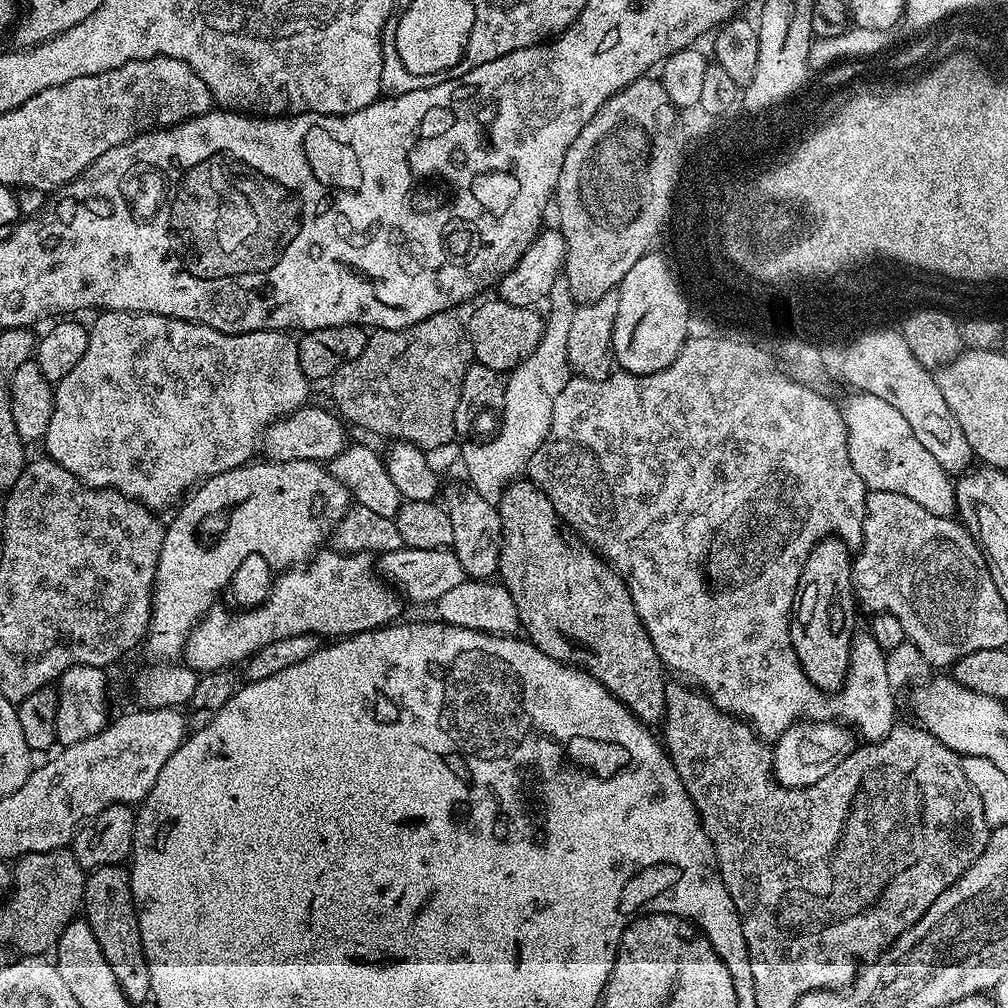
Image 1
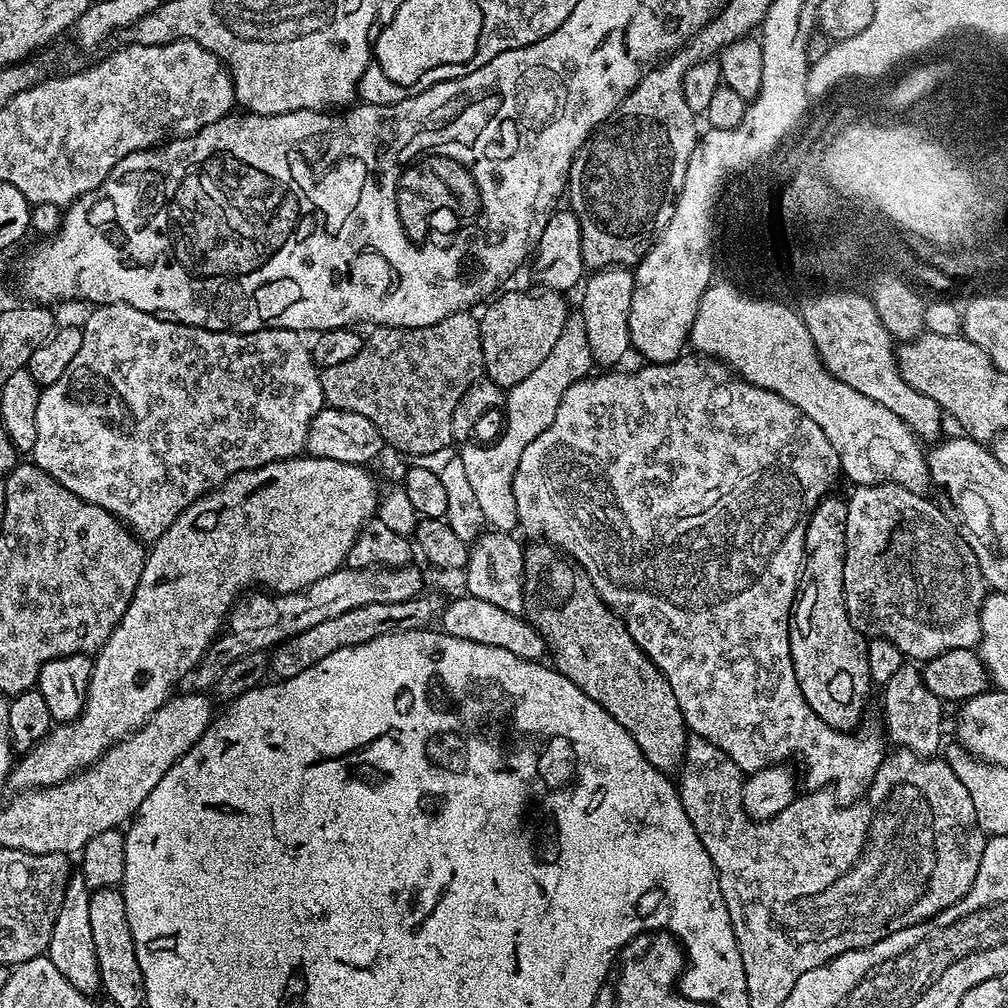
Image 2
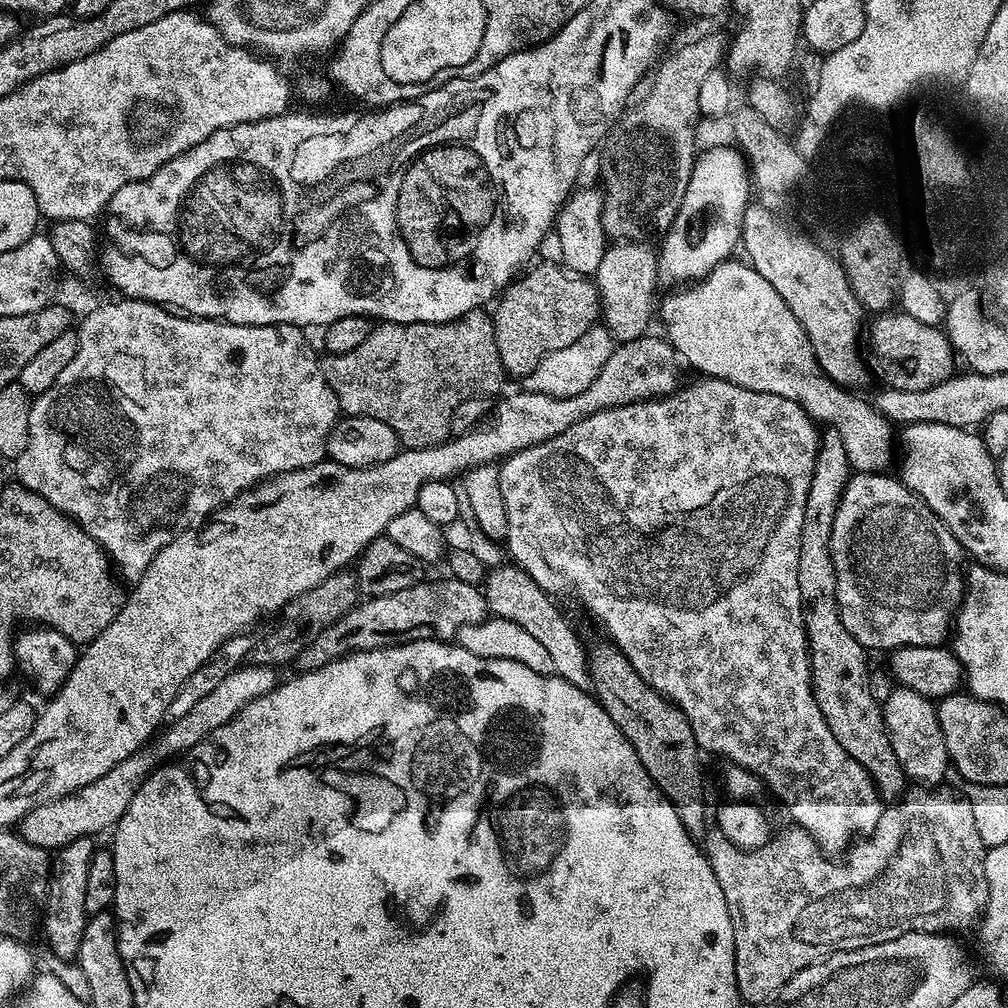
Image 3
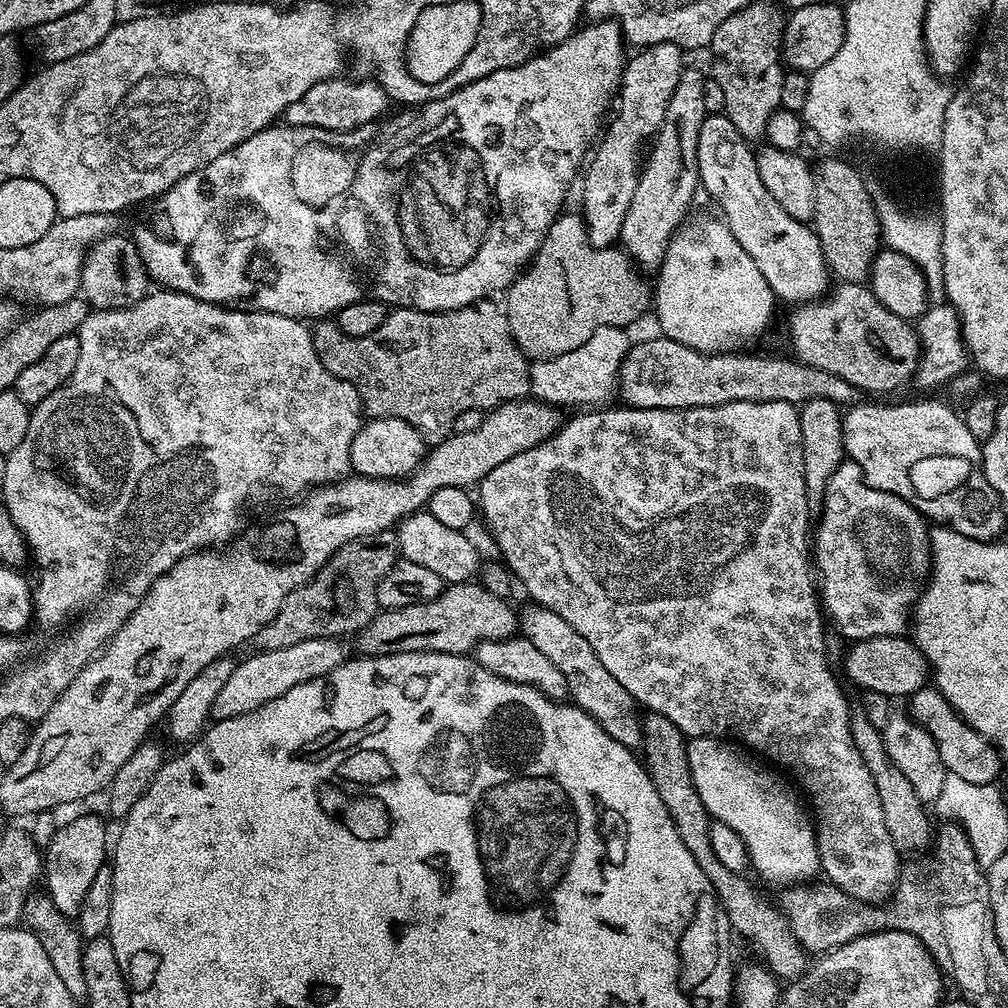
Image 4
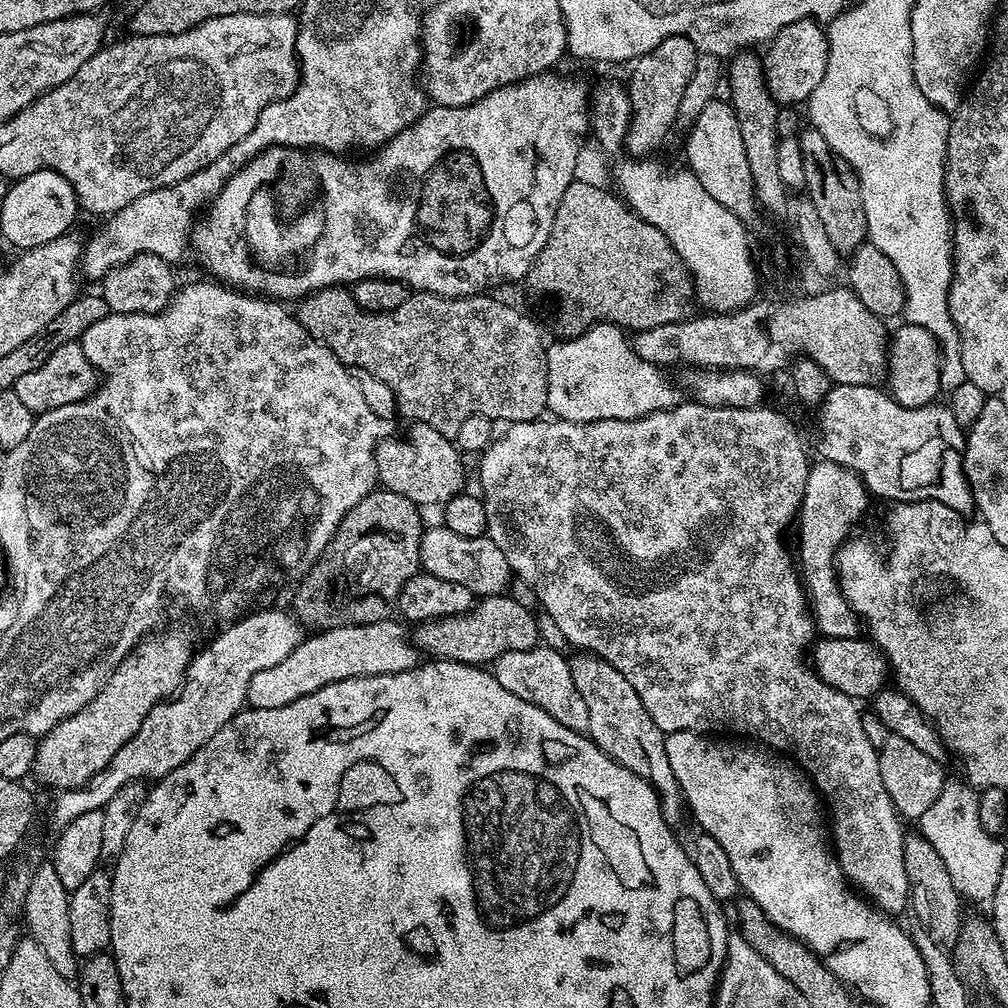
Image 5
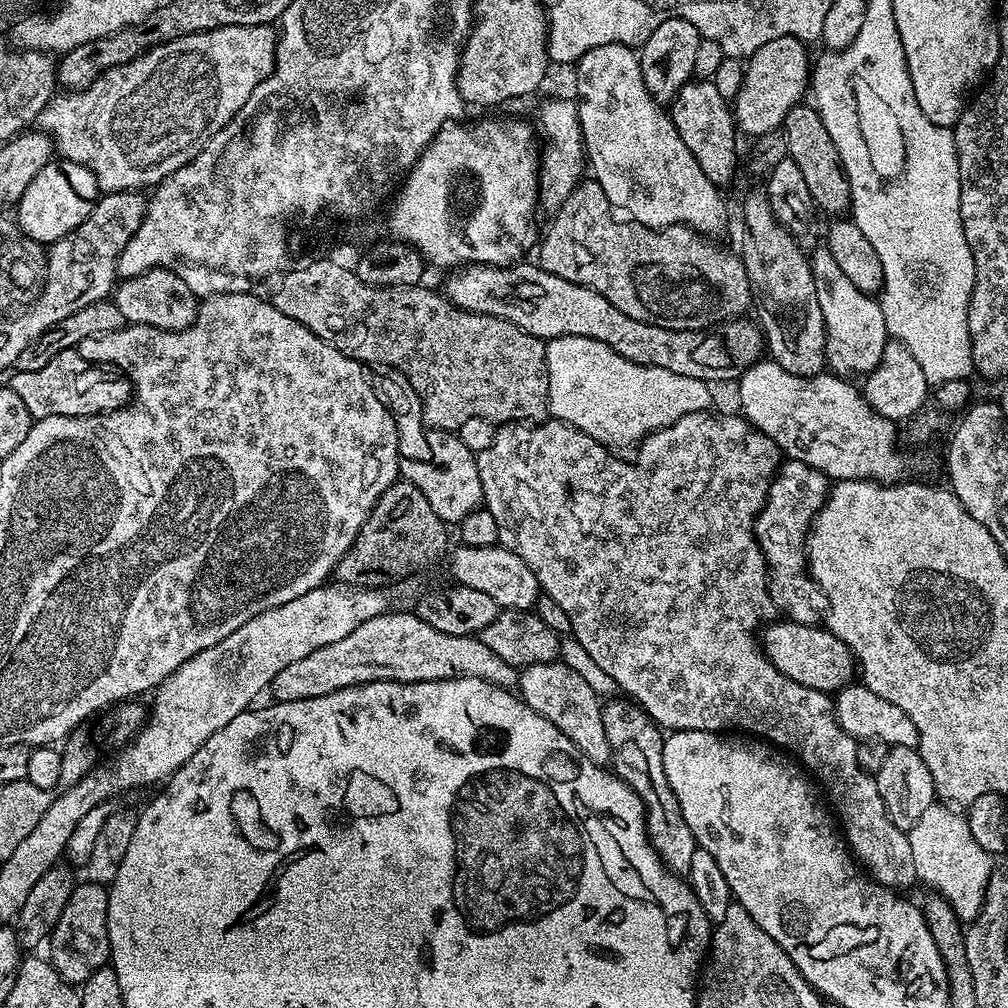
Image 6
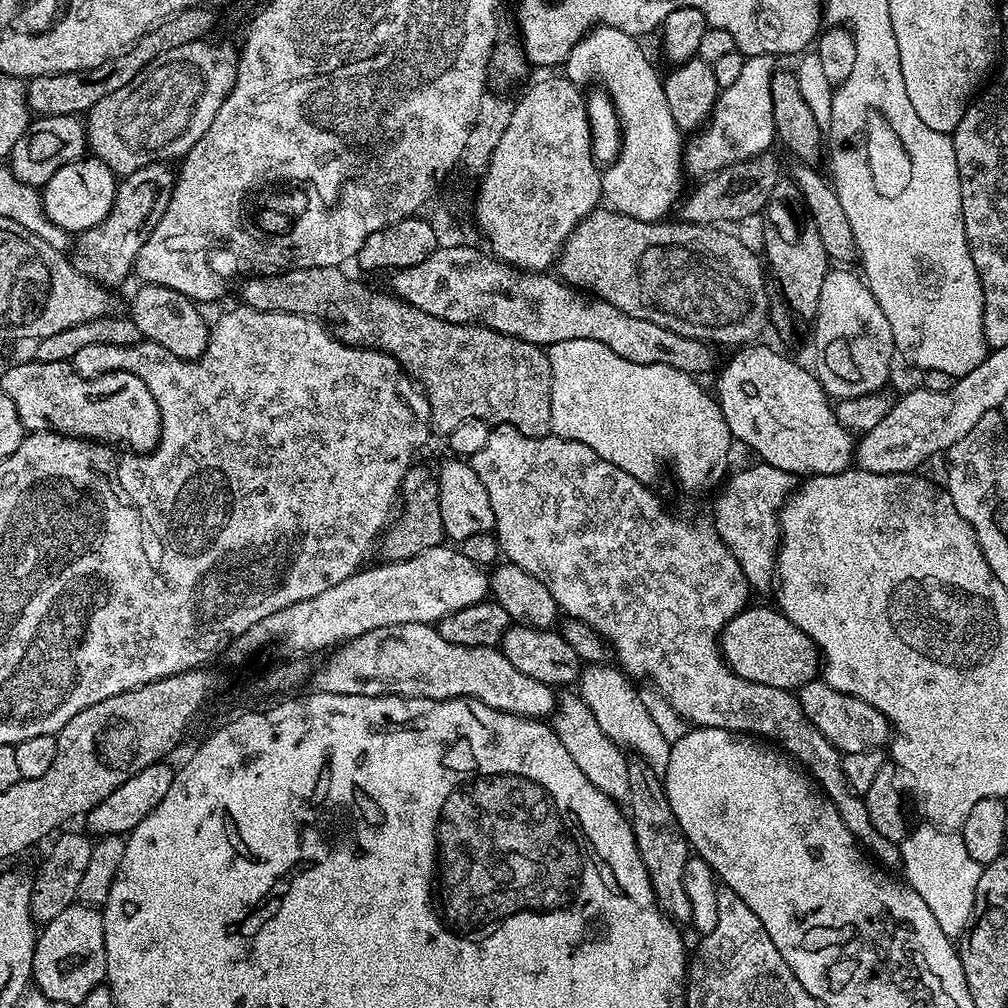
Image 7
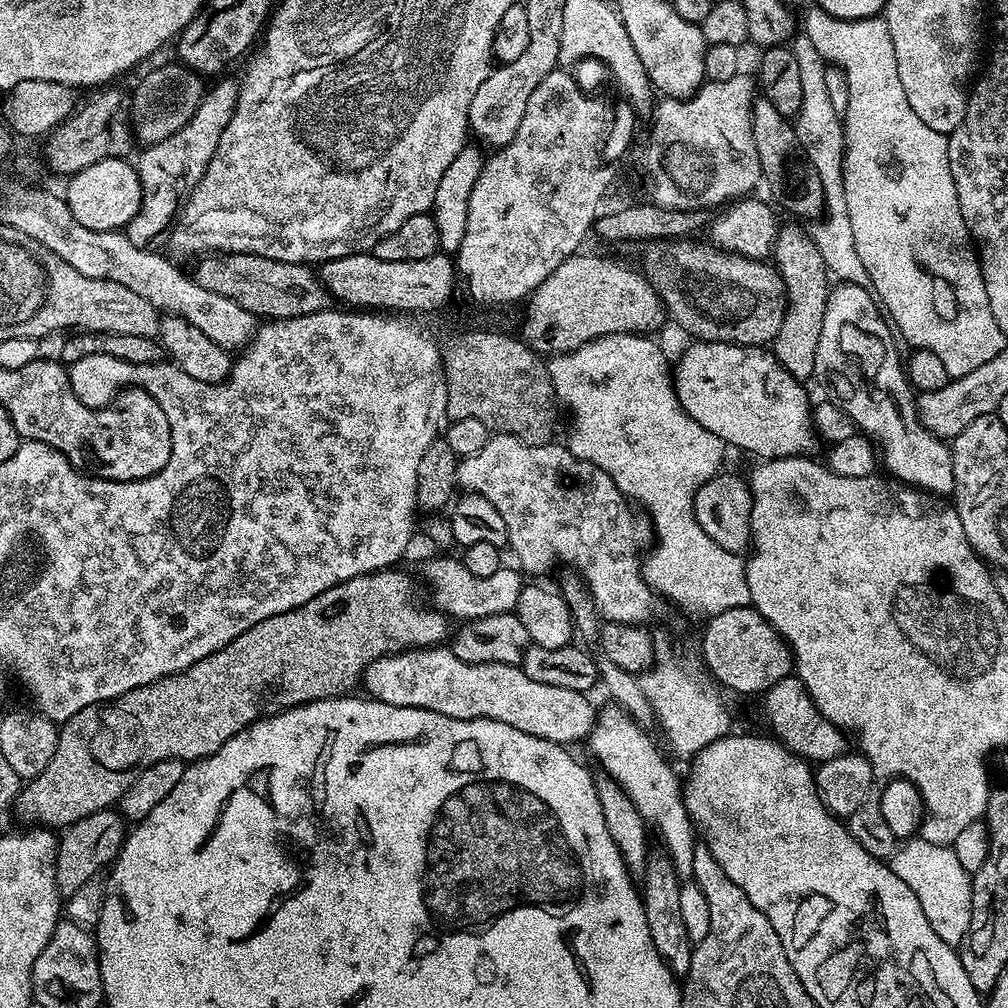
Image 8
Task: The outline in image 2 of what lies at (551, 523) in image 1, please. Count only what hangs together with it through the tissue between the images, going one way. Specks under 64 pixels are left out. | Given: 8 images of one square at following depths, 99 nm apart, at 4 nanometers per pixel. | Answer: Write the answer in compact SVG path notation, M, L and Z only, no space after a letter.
M558 548L524 549L524 612L529 624L544 639L547 651L556 655L554 667L562 673L578 690L582 690L591 700L598 702L618 726L622 726L638 742L638 748L652 766L659 772L672 774L684 763L684 751L688 748L690 733L684 723L684 715L670 690L670 682L654 666L654 662L630 638L623 620L609 608L607 602L594 590L590 578L580 569L579 564Z

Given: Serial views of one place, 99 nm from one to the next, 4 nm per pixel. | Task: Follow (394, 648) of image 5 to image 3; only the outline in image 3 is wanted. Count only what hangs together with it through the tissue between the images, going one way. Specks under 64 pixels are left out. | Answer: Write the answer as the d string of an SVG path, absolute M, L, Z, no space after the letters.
M249 663L247 666L237 666L229 676L222 678L222 682L218 682L218 687L211 694L206 694L206 698L199 700L187 714L171 721L159 733L155 741L157 754L176 758L198 746L198 742L207 740L210 733L218 730L218 726L233 720L250 701L257 700L259 696L264 696L270 689L275 688L278 683L276 673L275 667L268 668L265 664Z

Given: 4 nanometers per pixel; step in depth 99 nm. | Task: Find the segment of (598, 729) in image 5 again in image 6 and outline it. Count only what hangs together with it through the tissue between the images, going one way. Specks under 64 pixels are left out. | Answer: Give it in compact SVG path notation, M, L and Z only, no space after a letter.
M628 698L616 699L609 699L603 705L602 714L606 742L610 742L611 767L621 780L631 786L634 794L638 794L644 804L646 834L654 850L660 855L661 862L677 876L687 877L690 857L696 849L696 839L694 834L690 834L690 826L686 826L686 818L682 818L682 810L678 806L678 798L674 798L674 790L670 790L670 782L666 782L662 766L665 733L645 714L639 704Z

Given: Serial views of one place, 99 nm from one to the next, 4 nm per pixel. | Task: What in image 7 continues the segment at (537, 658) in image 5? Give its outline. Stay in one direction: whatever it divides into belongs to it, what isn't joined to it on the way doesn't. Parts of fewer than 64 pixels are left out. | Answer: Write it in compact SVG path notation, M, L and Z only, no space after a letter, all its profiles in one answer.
M564 690L559 693L558 707L550 723L558 734L562 746L566 746L570 758L574 758L578 770L582 770L582 774L586 774L586 778L590 778L590 782L594 782L594 786L598 786L602 794L617 802L627 801L631 797L630 760L627 760L629 757L625 749L610 738L606 738L606 734L602 734L602 726L598 726L594 710L586 706L579 691Z

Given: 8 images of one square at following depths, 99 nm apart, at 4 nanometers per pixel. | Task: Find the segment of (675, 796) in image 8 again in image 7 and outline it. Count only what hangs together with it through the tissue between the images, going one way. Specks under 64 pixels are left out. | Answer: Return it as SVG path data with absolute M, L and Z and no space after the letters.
M589 663L581 671L578 691L586 706L594 710L594 718L597 719L598 726L602 726L602 734L606 734L606 738L629 753L637 752L640 755L637 757L642 758L643 763L662 774L670 762L672 744L662 738L662 730L658 730L654 718L650 718L650 710L644 705L643 695L639 691L636 693L631 683L633 681L611 663Z

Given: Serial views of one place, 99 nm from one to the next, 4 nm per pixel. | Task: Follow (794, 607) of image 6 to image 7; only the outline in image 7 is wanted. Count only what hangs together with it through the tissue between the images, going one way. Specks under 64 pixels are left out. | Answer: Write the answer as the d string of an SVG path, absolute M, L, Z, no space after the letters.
M756 462L753 468L744 468L741 472L730 476L723 481L724 489L716 496L716 509L713 510L711 519L722 542L734 554L734 558L738 558L738 564L742 566L742 574L746 574L748 579L749 589L756 591L757 588L760 592L771 593L776 578L776 552L780 548L780 510L794 491L793 473L778 470L763 462Z

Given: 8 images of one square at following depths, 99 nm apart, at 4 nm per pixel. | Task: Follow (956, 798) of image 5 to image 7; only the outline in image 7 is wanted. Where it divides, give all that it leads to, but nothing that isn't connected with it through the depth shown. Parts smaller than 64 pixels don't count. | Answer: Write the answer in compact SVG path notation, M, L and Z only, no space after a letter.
M920 822L917 828L915 825L899 845L900 868L908 887L926 902L938 926L942 926L942 934L959 938L972 923L974 894L982 865L970 858L959 831L947 832L927 822Z

